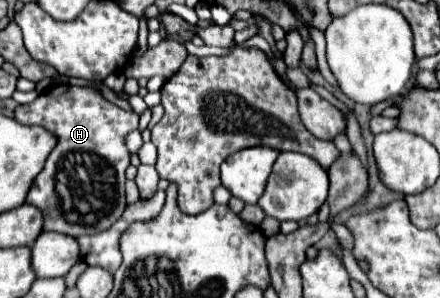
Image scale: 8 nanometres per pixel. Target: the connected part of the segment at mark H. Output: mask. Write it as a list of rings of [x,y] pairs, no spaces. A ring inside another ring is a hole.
[[[56,83],[46,93],[28,105],[18,105],[16,121],[24,125],[42,125],[44,129],[58,135],[58,147],[48,155],[46,167],[36,177],[26,197],[26,203],[38,207],[44,215],[44,231],[58,231],[72,237],[92,235],[106,231],[114,221],[120,219],[122,211],[126,209],[124,197],[124,171],[130,165],[130,151],[126,149],[126,135],[138,129],[138,115],[134,111],[124,111],[104,99],[98,91],[90,87],[76,87],[68,83]]]

